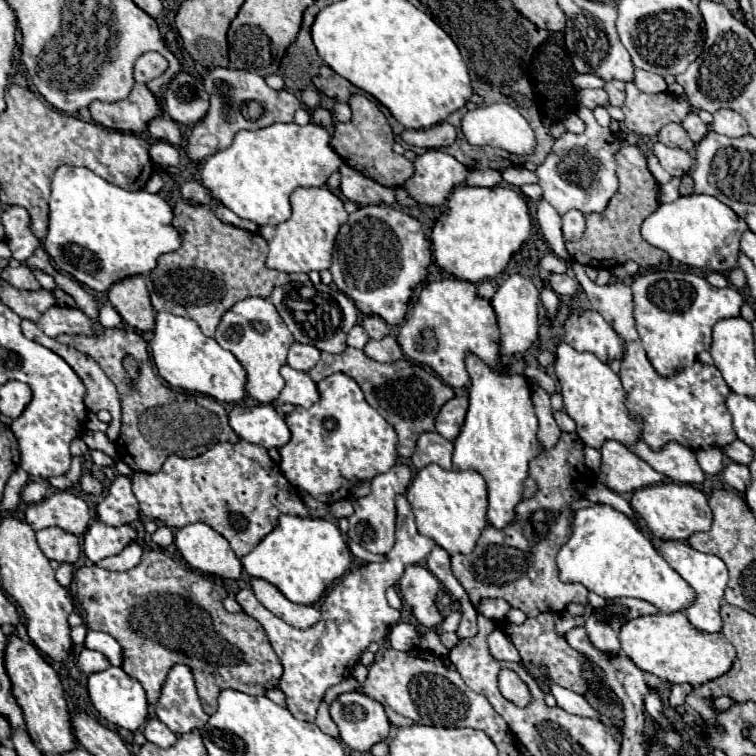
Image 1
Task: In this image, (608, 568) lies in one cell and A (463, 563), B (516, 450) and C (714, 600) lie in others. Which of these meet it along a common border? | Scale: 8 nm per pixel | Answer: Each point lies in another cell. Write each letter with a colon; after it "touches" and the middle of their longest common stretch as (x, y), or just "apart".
A: touches (556, 560)
B: apart
C: touches (679, 575)

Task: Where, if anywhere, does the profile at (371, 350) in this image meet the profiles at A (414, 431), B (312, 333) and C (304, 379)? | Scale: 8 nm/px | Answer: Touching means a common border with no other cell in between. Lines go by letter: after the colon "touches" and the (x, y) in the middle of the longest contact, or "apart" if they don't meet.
A: touches (380, 361)
B: apart
C: apart

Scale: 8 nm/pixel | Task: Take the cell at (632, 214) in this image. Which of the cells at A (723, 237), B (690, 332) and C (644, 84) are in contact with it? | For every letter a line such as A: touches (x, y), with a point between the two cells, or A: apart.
A: touches (648, 241)
B: touches (650, 268)
C: apart

